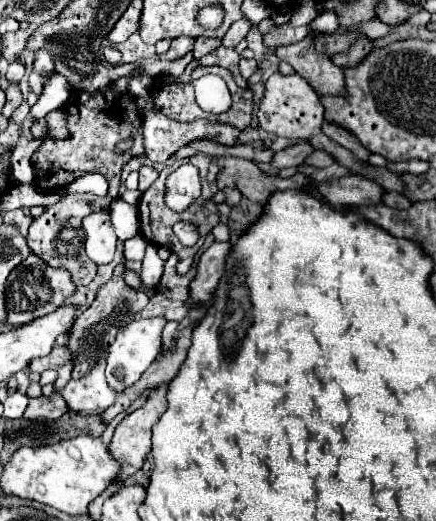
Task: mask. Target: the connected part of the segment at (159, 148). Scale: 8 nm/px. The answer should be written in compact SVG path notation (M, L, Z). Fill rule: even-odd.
M144 106L144 124L142 124L142 132L144 132L144 148L146 148L146 156L150 158L150 162L166 162L168 156L172 156L174 152L178 152L182 146L194 142L194 140L212 140L218 142L222 146L234 146L240 130L228 124L212 124L208 120L196 120L196 122L176 122L170 120L168 116L162 116L162 112L154 112L152 106Z

